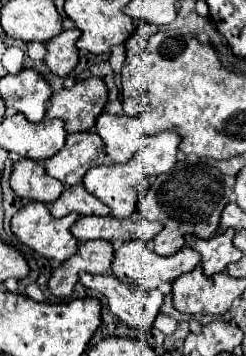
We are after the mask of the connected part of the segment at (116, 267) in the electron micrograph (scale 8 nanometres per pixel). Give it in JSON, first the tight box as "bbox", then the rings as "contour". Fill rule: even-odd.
{"bbox":[110,240,201,290],"contour":[[[115,240],[110,242],[114,248],[114,260],[111,264],[113,268],[113,274],[127,282],[127,284],[133,284],[141,290],[151,290],[151,288],[157,288],[159,284],[163,282],[173,282],[175,278],[179,278],[181,274],[187,274],[191,272],[199,262],[201,262],[201,254],[197,254],[197,250],[185,246],[181,248],[177,254],[173,256],[159,256],[155,254],[151,248],[149,248],[148,242],[139,242],[139,240],[129,240],[129,242],[121,242],[121,240]]]}

